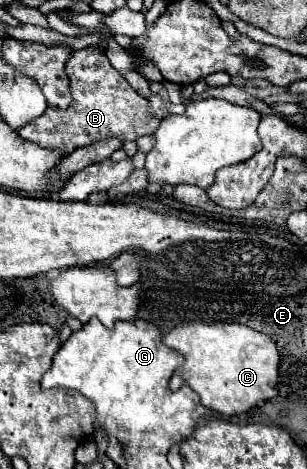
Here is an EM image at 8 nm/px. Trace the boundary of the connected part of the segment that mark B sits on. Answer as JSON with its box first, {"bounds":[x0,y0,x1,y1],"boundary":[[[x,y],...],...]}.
{"bounds":[19,47,159,155],"boundary":[[[85,47],[73,51],[67,61],[67,75],[71,81],[73,103],[67,111],[47,107],[47,111],[19,129],[19,137],[37,143],[45,149],[57,149],[61,155],[69,155],[79,147],[87,147],[95,141],[119,137],[121,141],[135,141],[143,135],[151,135],[159,119],[149,113],[149,101],[131,89],[131,85],[111,67],[99,47]]]}

